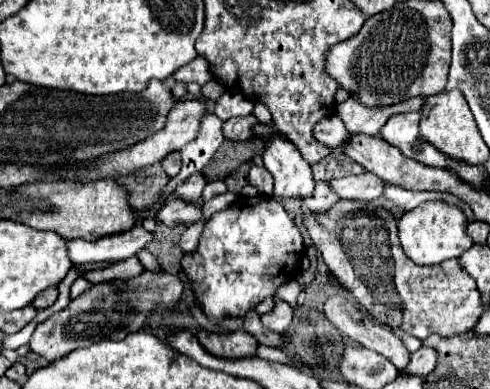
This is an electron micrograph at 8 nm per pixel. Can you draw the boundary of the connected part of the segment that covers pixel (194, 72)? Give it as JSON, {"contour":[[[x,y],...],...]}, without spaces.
{"contour":[[[194,58],[188,66],[182,66],[180,70],[176,70],[174,74],[174,80],[176,82],[182,82],[182,84],[190,84],[190,82],[196,82],[200,86],[204,86],[206,82],[212,80],[212,74],[210,74],[210,68],[208,68],[208,62],[204,58]]]}

